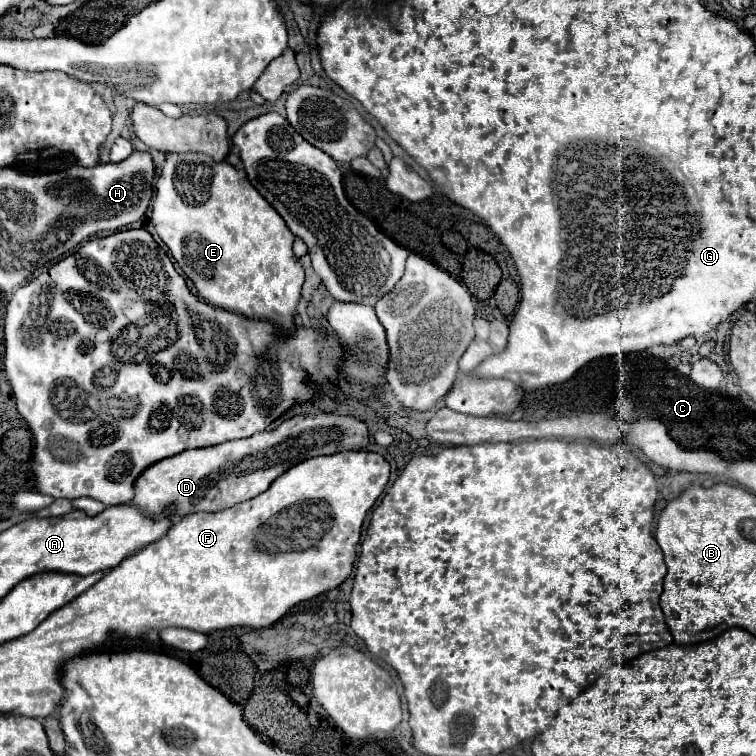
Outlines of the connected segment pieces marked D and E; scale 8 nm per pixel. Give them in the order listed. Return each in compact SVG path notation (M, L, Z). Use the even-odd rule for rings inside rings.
M336 413L292 417L274 431L264 431L214 447L188 449L154 463L134 483L134 505L154 517L184 517L202 511L216 513L264 493L276 477L304 459L348 449L364 449L368 441L368 427L354 417L342 417Z
M168 153L156 175L152 225L206 303L274 321L290 333L304 269L292 253L294 235L252 187L244 169L216 163L210 155Z

